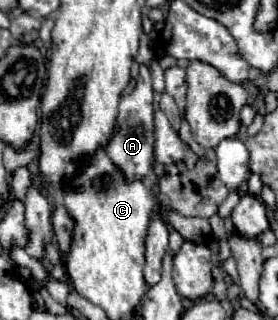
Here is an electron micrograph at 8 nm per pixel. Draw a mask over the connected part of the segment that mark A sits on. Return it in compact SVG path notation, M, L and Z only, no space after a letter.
M141 64L139 68L135 90L127 96L121 96L115 130L105 150L129 180L145 178L149 174L153 164L153 88L151 88L151 68L147 64Z

